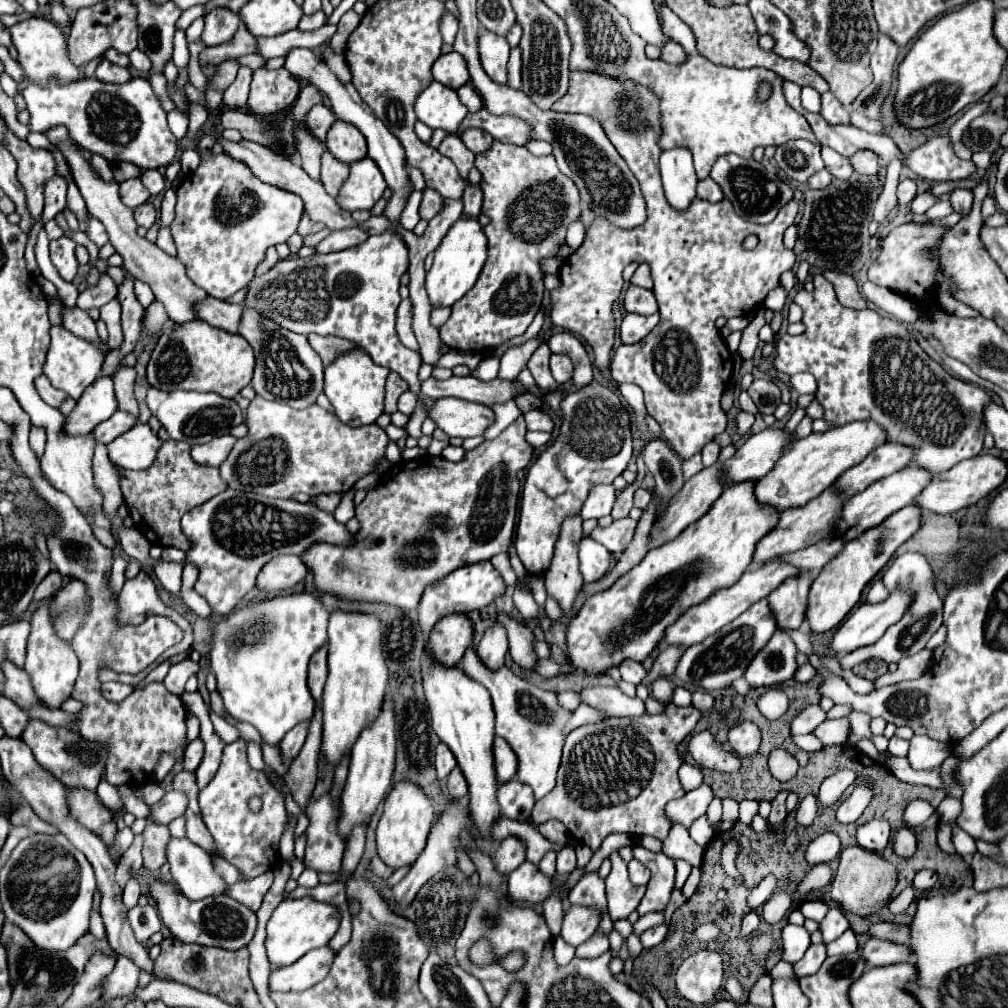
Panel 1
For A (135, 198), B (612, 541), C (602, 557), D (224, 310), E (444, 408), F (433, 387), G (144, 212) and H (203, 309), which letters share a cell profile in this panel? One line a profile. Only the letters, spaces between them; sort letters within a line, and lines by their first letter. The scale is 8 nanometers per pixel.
A
B
C
D H
E
F
G

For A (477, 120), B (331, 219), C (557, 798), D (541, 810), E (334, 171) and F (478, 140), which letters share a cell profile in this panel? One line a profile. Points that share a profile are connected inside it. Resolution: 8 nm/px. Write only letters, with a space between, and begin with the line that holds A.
A
B
C D
E
F

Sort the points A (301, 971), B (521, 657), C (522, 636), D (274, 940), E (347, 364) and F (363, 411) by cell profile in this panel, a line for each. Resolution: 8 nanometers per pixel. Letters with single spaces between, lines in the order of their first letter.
A
B C
D
E F

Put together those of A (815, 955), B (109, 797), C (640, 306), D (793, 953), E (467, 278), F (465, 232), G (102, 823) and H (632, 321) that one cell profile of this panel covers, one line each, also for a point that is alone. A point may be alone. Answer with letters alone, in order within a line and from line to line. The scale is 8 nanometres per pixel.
A
B
C
D
E F
G
H

